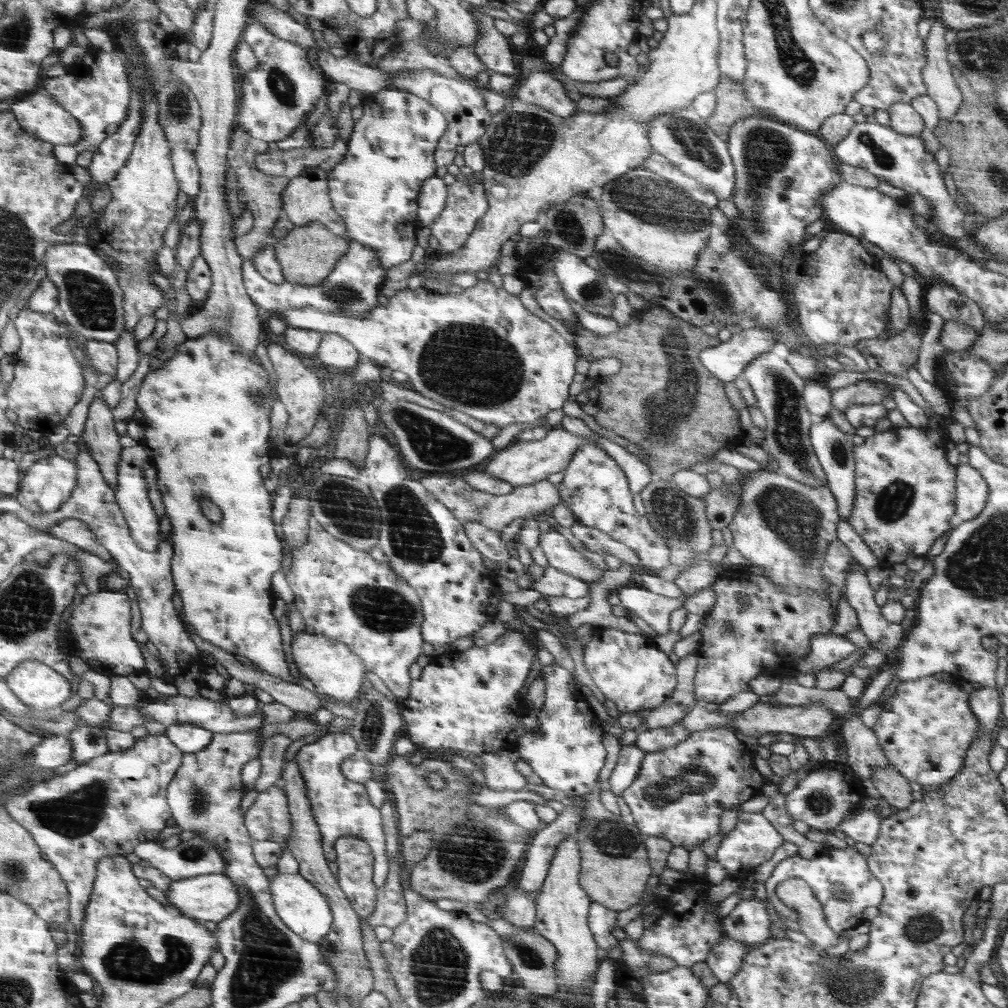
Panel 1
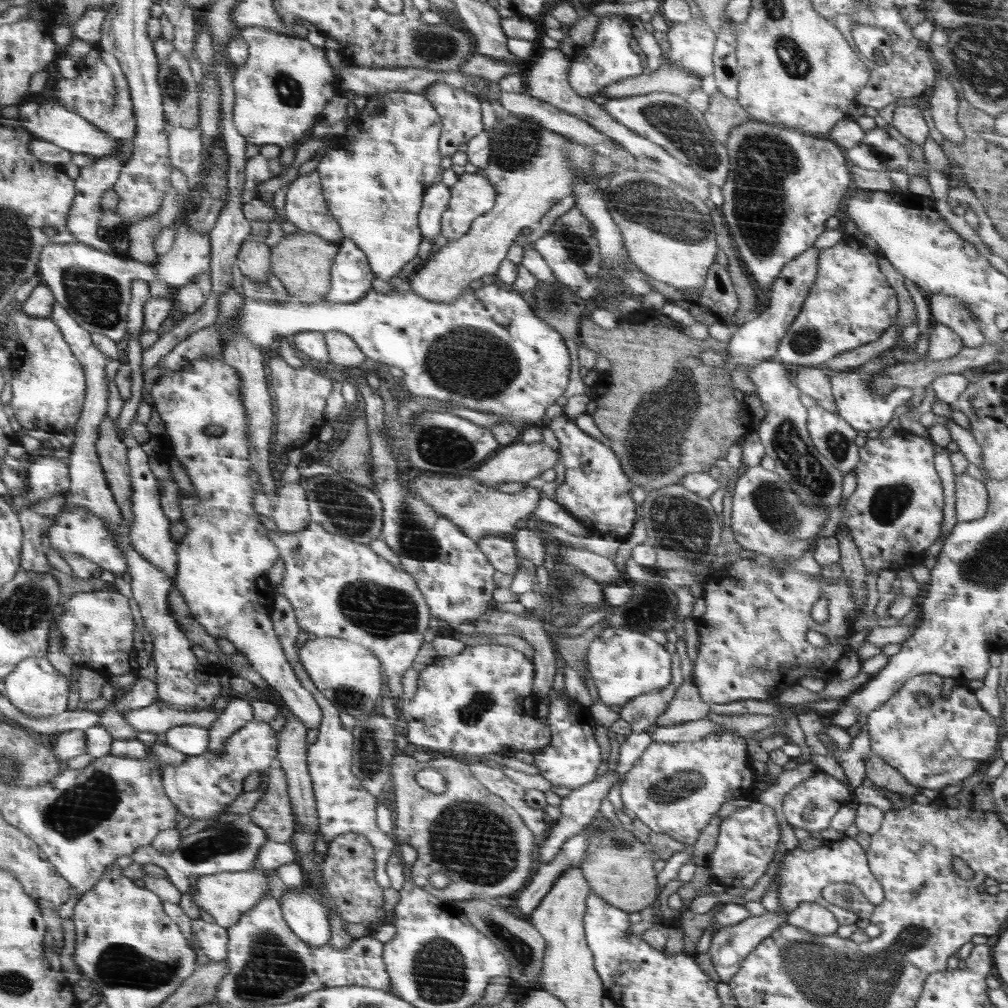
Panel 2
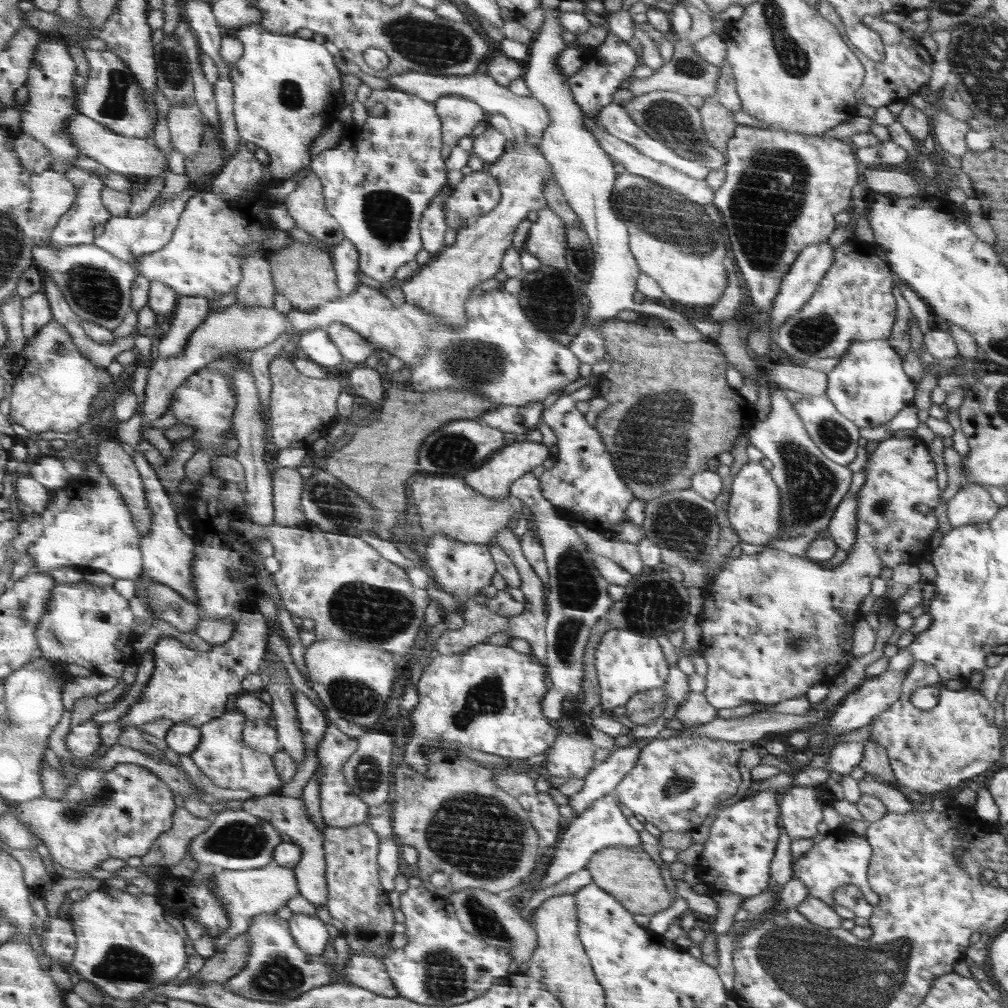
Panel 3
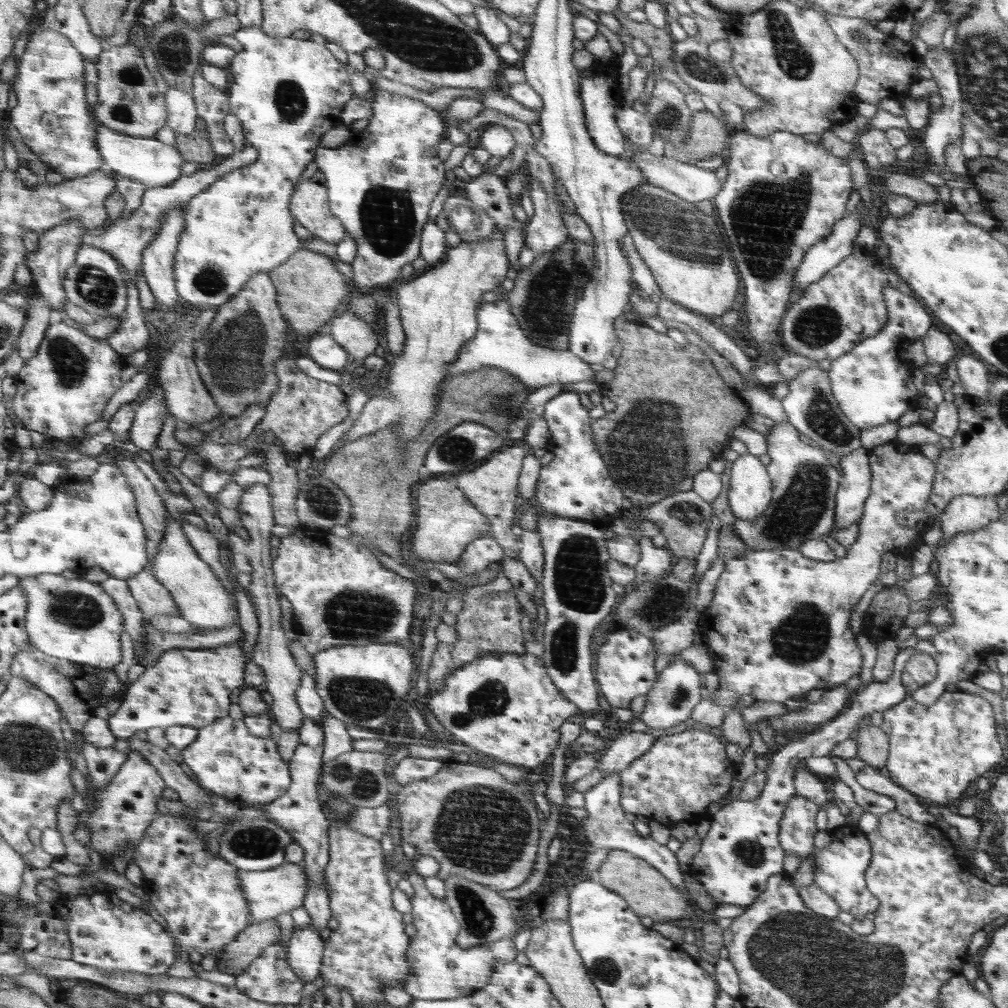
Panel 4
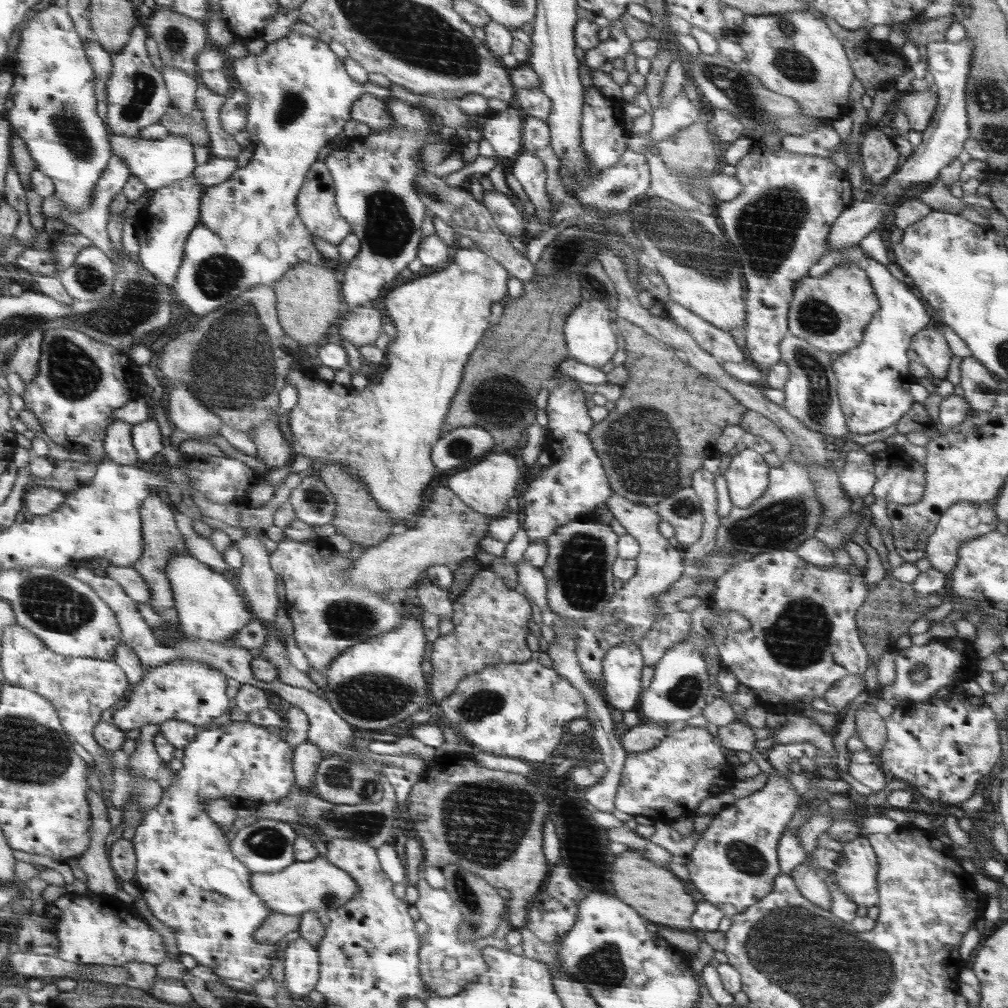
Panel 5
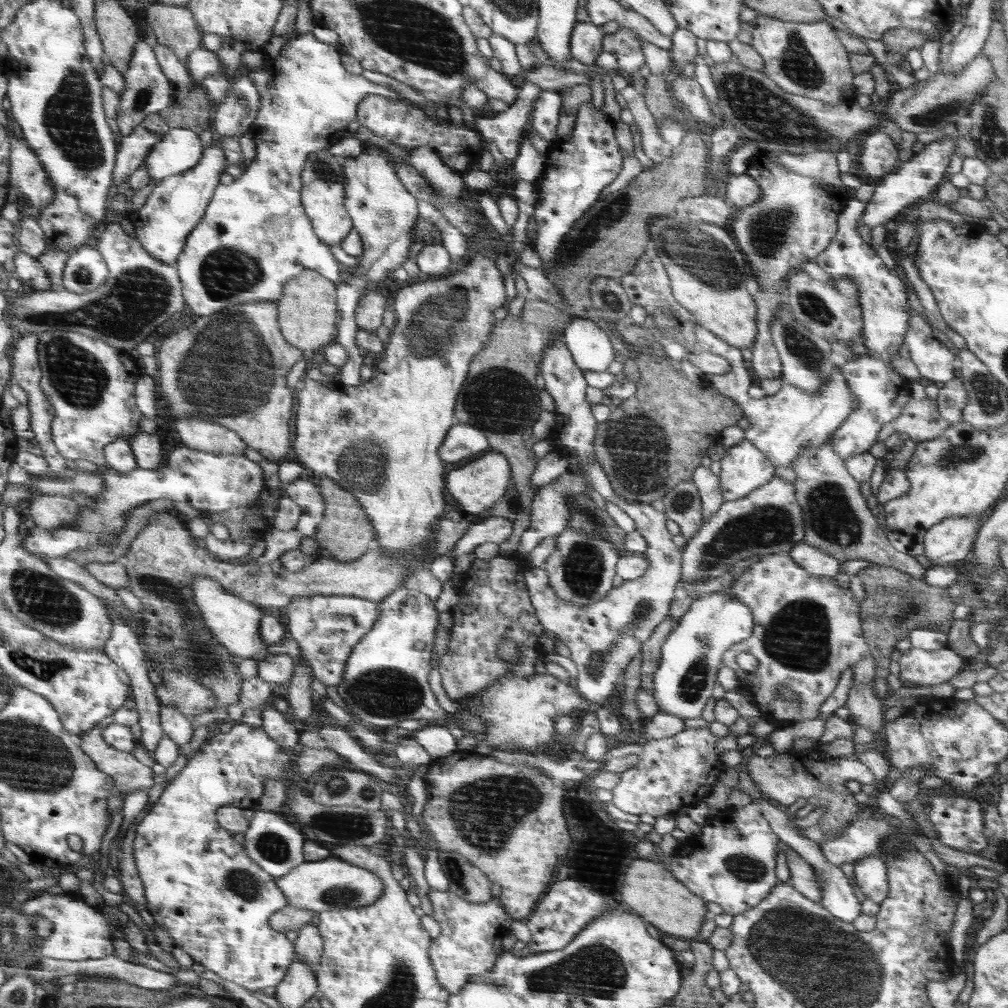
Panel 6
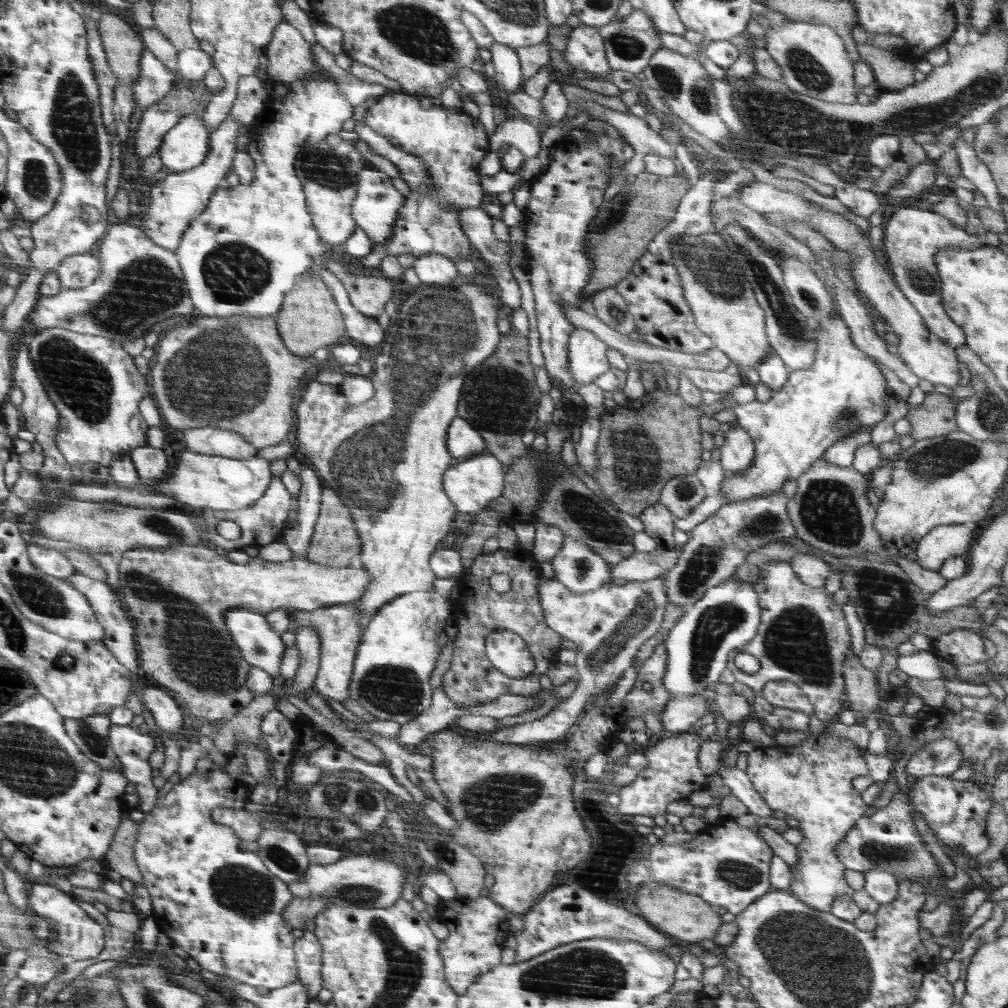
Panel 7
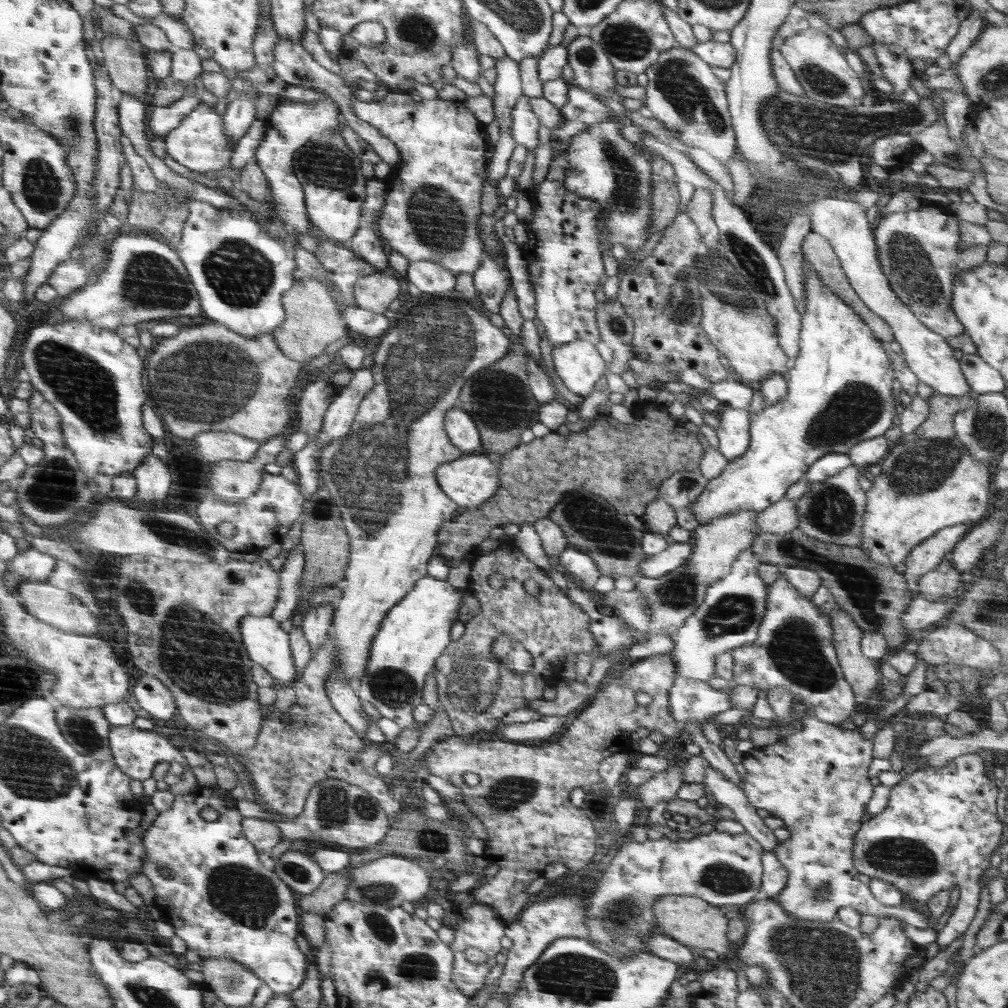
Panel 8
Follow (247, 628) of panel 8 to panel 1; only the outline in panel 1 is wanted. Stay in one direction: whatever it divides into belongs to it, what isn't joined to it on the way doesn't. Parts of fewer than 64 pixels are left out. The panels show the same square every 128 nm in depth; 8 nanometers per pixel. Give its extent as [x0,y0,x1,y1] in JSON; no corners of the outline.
[117,444,162,551]

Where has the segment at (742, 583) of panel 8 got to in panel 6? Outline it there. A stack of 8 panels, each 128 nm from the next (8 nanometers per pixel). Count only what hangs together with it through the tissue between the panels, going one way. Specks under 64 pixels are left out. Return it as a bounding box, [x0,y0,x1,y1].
[653,590,754,718]

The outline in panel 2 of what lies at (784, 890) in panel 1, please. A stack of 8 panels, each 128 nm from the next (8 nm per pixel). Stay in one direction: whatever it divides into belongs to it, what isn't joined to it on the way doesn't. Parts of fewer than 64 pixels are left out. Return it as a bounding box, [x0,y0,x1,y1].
[786,902,838,935]

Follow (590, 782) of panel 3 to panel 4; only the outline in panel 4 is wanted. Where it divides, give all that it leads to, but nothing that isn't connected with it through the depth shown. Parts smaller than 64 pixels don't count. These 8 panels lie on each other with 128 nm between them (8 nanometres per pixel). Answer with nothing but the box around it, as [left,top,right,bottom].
[599,732,655,777]

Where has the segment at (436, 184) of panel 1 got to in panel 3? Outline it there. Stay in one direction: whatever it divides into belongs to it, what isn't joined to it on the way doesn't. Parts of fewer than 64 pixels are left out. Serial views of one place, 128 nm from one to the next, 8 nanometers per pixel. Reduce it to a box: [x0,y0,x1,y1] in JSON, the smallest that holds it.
[421,185,453,256]

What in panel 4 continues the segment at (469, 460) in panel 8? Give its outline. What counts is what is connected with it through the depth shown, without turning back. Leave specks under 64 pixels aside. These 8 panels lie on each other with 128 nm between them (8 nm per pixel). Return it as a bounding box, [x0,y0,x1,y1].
[457,442,530,561]

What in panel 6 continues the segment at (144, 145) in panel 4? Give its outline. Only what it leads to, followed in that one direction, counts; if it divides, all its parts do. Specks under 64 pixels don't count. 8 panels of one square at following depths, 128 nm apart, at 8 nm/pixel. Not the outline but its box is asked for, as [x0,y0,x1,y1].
[145,128,205,184]

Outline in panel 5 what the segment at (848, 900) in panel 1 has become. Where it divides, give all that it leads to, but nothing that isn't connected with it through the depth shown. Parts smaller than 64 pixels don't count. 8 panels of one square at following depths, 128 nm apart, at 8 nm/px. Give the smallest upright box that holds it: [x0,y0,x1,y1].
[834,833,880,907]

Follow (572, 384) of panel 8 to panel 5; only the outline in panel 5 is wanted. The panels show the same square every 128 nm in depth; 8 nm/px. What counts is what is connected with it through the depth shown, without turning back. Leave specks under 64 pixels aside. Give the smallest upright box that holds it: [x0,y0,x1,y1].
[563,296,616,368]

